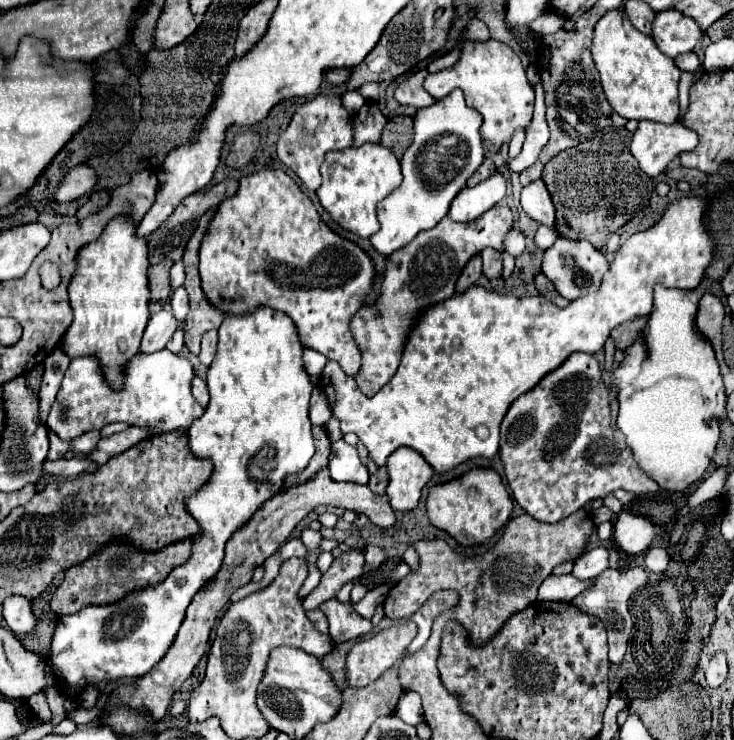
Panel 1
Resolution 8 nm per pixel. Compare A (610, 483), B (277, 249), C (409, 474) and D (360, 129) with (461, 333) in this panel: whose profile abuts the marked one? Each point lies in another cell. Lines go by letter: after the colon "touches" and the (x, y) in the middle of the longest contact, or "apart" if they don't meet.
A: touches (532, 387)
B: touches (341, 368)
C: touches (413, 449)
D: apart

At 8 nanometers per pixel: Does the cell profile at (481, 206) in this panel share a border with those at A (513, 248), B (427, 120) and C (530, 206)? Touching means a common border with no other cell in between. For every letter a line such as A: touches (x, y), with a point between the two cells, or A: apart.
A: apart
B: touches (453, 200)
C: apart

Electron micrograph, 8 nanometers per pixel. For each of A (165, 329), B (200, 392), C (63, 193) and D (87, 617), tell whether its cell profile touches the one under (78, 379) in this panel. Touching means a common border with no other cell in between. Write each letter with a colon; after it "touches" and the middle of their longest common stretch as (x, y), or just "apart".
A: touches (151, 352)
B: touches (193, 394)
C: apart
D: touches (196, 419)

